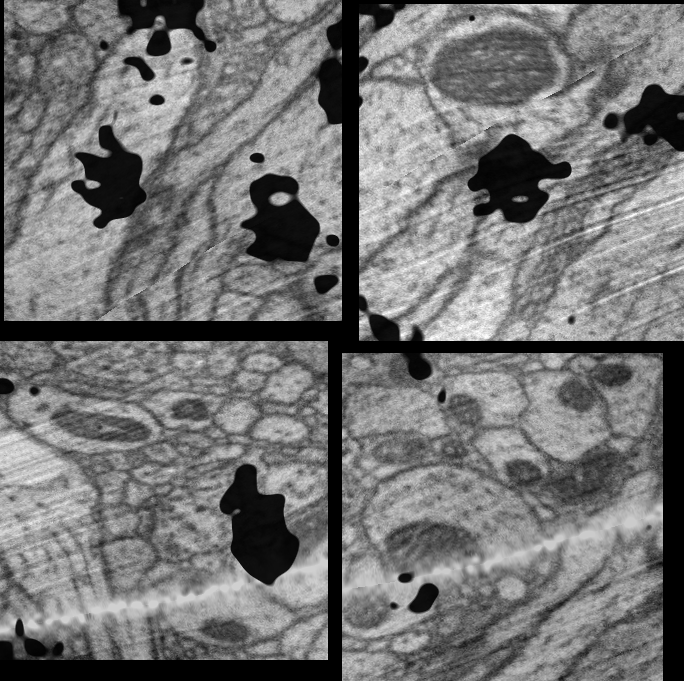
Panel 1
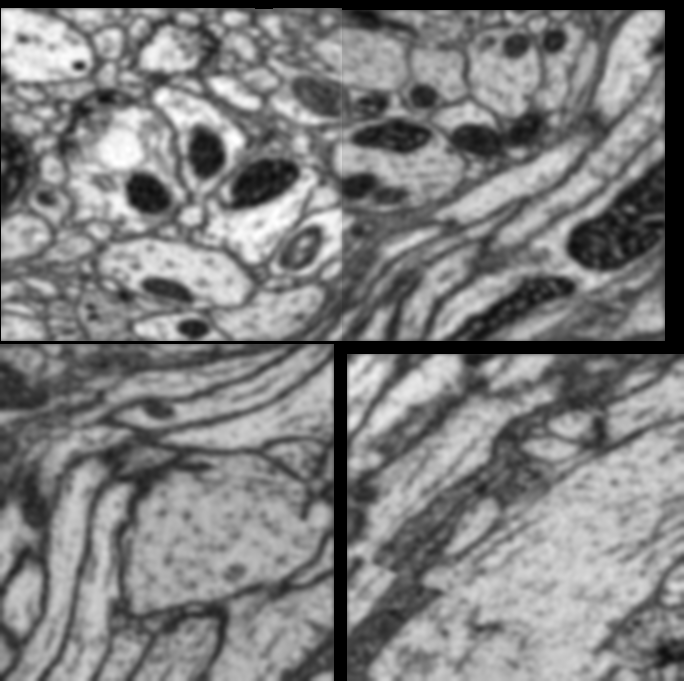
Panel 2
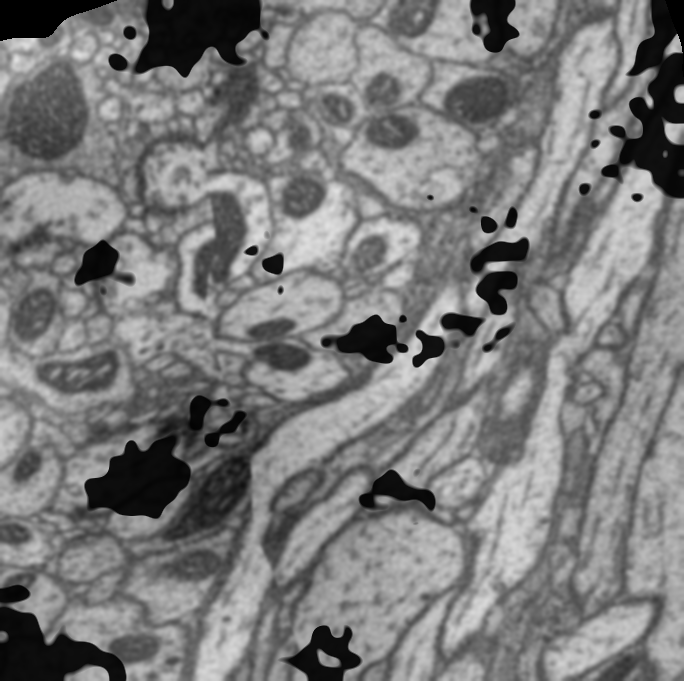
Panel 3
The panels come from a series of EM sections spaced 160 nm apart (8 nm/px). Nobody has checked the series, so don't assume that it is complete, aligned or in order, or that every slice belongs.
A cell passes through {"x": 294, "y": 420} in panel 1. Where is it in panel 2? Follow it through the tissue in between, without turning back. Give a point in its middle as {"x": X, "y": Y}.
{"x": 231, "y": 90}

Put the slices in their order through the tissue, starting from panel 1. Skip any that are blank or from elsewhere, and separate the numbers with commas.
1, 2, 3

